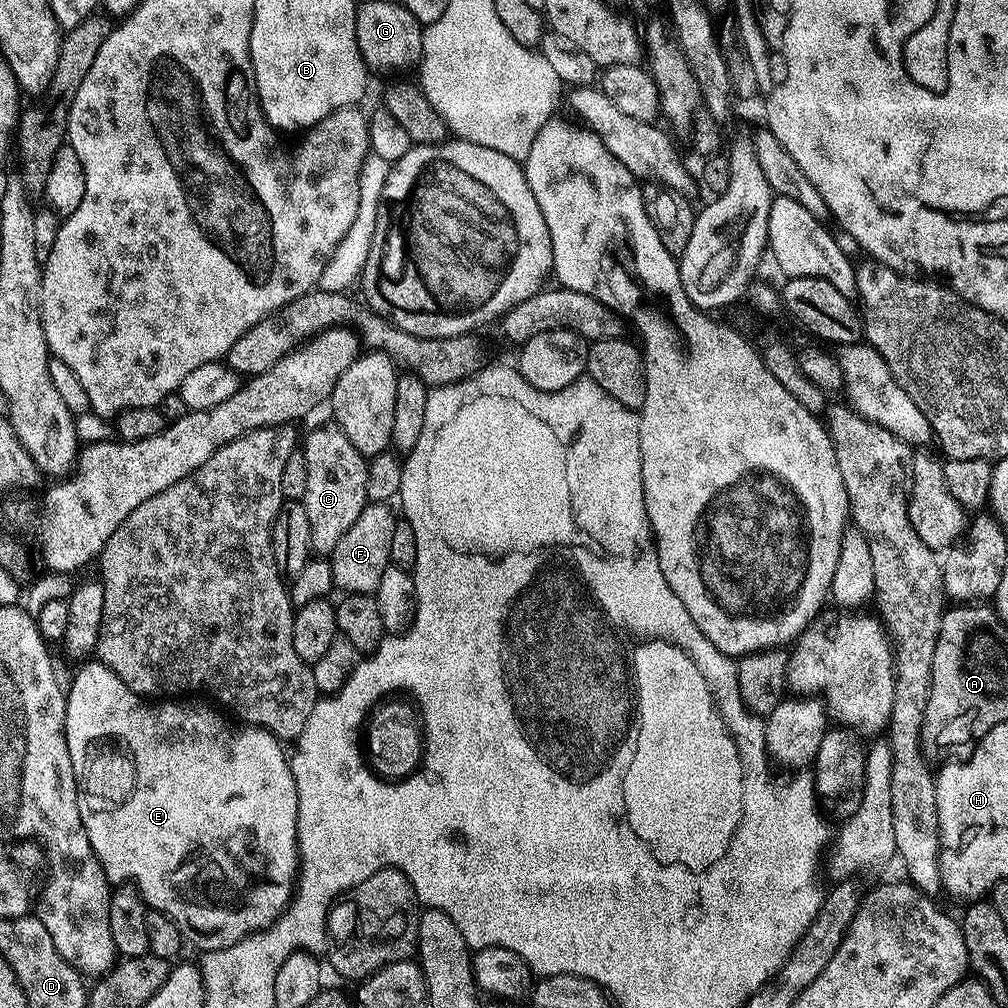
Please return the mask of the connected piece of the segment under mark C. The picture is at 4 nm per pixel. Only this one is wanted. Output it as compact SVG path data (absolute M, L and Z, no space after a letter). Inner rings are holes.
M335 422L327 423L302 440L306 462L306 494L302 503L308 523L308 546L320 558L327 557L334 546L338 546L338 538L342 538L342 534L354 526L368 500L364 490L368 460L354 450L350 438L342 434Z

